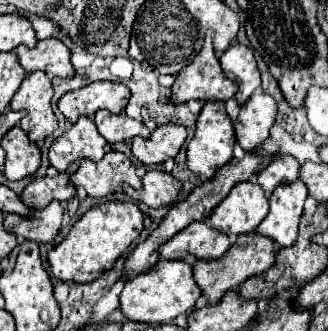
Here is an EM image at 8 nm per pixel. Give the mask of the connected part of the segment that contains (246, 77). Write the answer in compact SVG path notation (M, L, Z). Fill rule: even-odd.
M231 45L223 53L223 71L231 81L239 85L239 91L235 95L239 105L247 103L247 99L261 87L261 75L253 51L245 45Z

